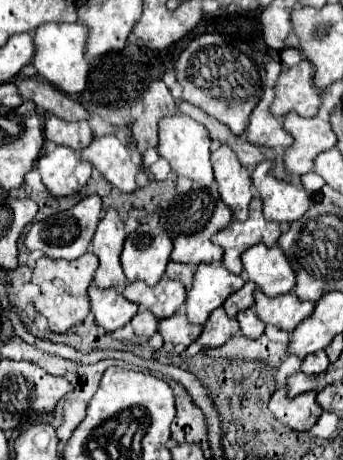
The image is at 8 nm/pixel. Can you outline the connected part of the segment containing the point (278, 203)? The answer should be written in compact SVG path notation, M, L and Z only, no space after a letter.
M261 161L253 175L253 185L263 199L263 215L267 221L291 223L309 209L309 195L301 185L291 185L271 175L271 161Z

